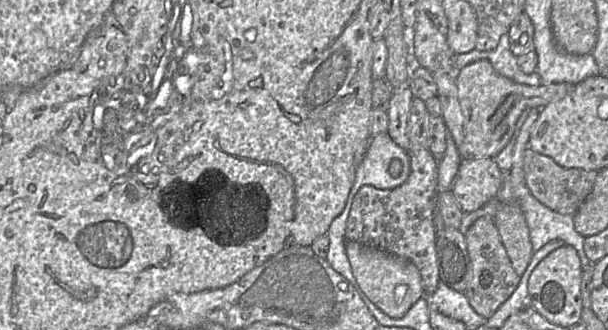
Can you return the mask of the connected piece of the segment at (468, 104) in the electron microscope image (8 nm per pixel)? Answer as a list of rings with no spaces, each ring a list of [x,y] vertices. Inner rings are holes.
[[[485,59],[472,62],[456,71],[455,84],[463,116],[465,153],[471,158],[493,158],[509,142],[515,124],[524,110],[541,109],[562,99],[574,86],[568,83],[539,86],[520,84],[498,74]]]

